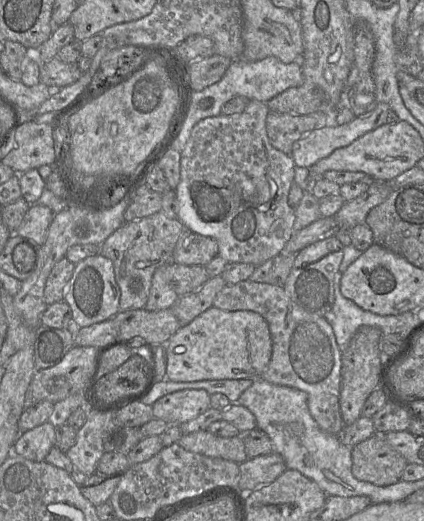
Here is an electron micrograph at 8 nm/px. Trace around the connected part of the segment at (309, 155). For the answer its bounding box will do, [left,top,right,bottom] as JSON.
[291,103,390,168]

